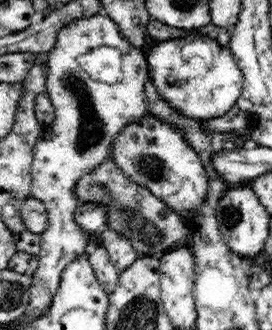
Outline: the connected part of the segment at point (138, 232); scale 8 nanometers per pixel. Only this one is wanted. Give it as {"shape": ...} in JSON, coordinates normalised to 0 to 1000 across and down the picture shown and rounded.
{"shape":[[[412,482],[379,488],[335,512],[335,524],[313,524],[268,576],[294,615],[379,618],[393,636],[393,688],[430,697],[430,706],[474,727],[515,779],[585,788],[621,748],[680,736],[691,724],[684,661],[614,627],[537,567],[482,548]]]}

